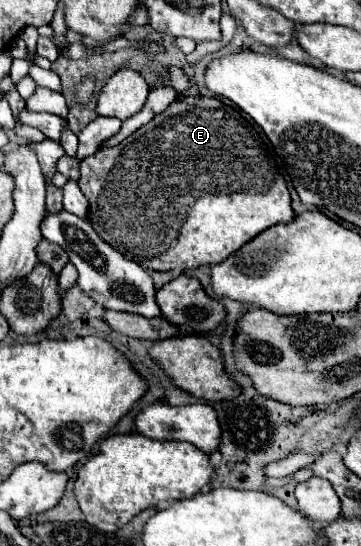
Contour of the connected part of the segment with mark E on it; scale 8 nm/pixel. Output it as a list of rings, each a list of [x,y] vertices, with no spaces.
[[[178,96],[164,112],[156,114],[148,124],[138,128],[134,134],[130,134],[118,146],[98,150],[96,154],[82,160],[80,172],[82,172],[82,178],[80,178],[78,186],[84,192],[84,196],[88,196],[88,200],[90,200],[90,214],[88,214],[90,224],[96,228],[96,232],[100,234],[102,240],[106,240],[112,248],[116,248],[124,256],[134,258],[146,270],[156,270],[156,272],[166,272],[166,270],[176,270],[176,268],[178,270],[194,270],[198,266],[212,266],[212,264],[224,262],[232,252],[240,250],[246,242],[250,242],[254,236],[258,236],[266,228],[294,218],[286,180],[276,170],[272,146],[270,146],[270,140],[266,138],[264,130],[254,120],[250,120],[250,116],[246,112],[242,112],[240,108],[230,106],[218,98]]]

